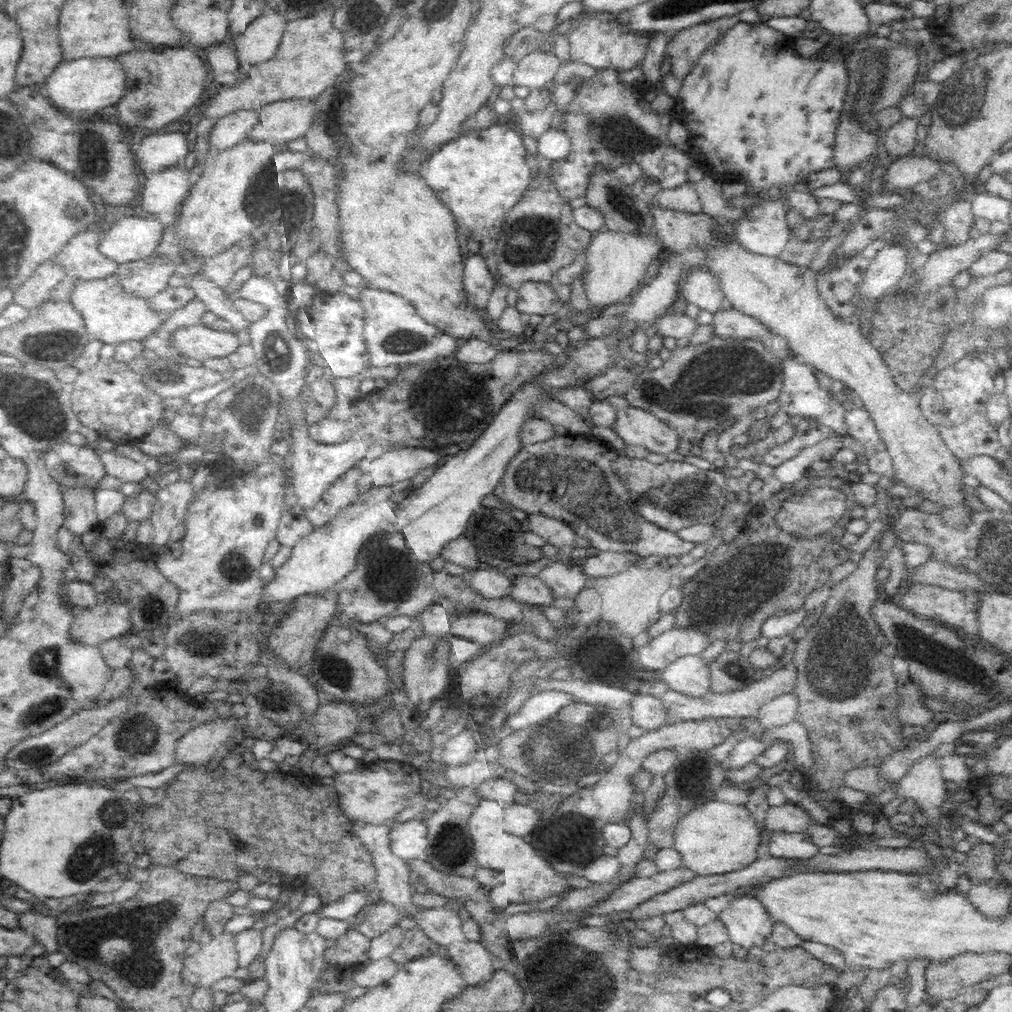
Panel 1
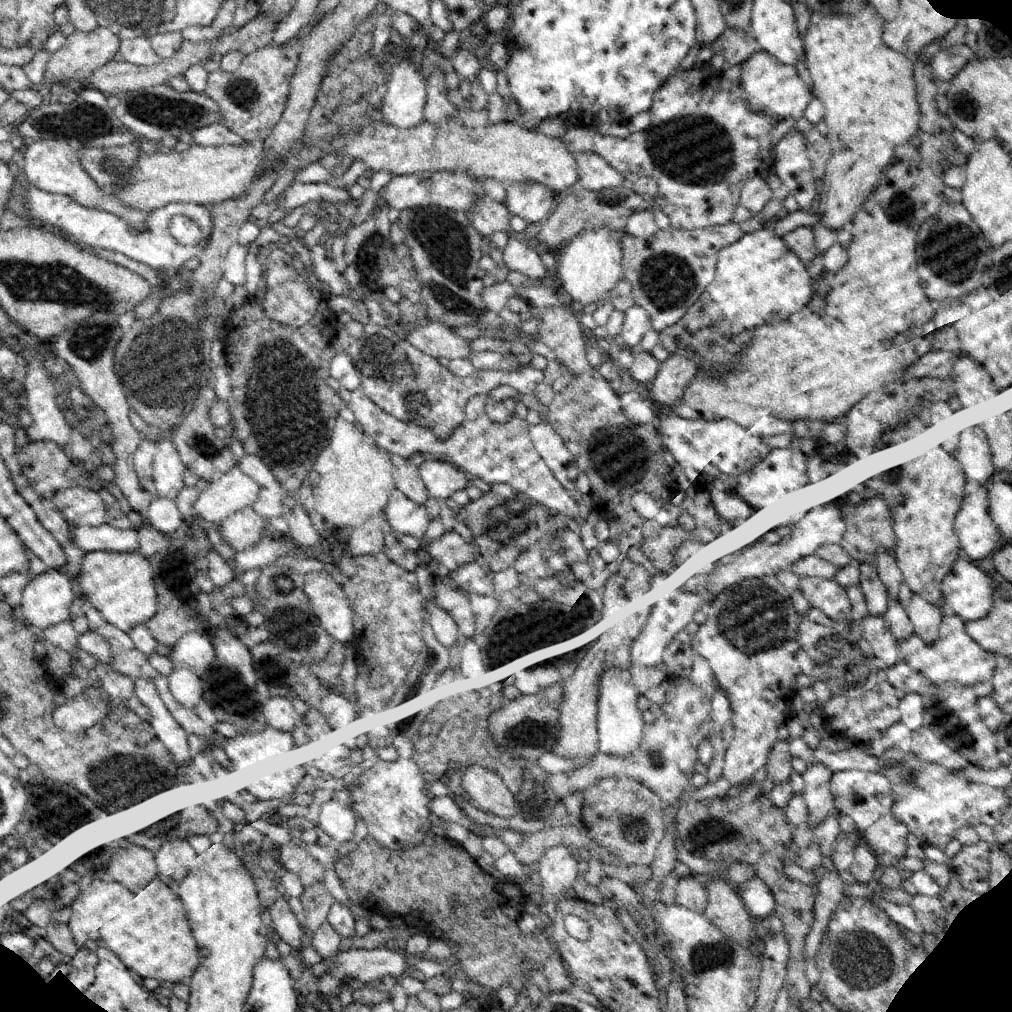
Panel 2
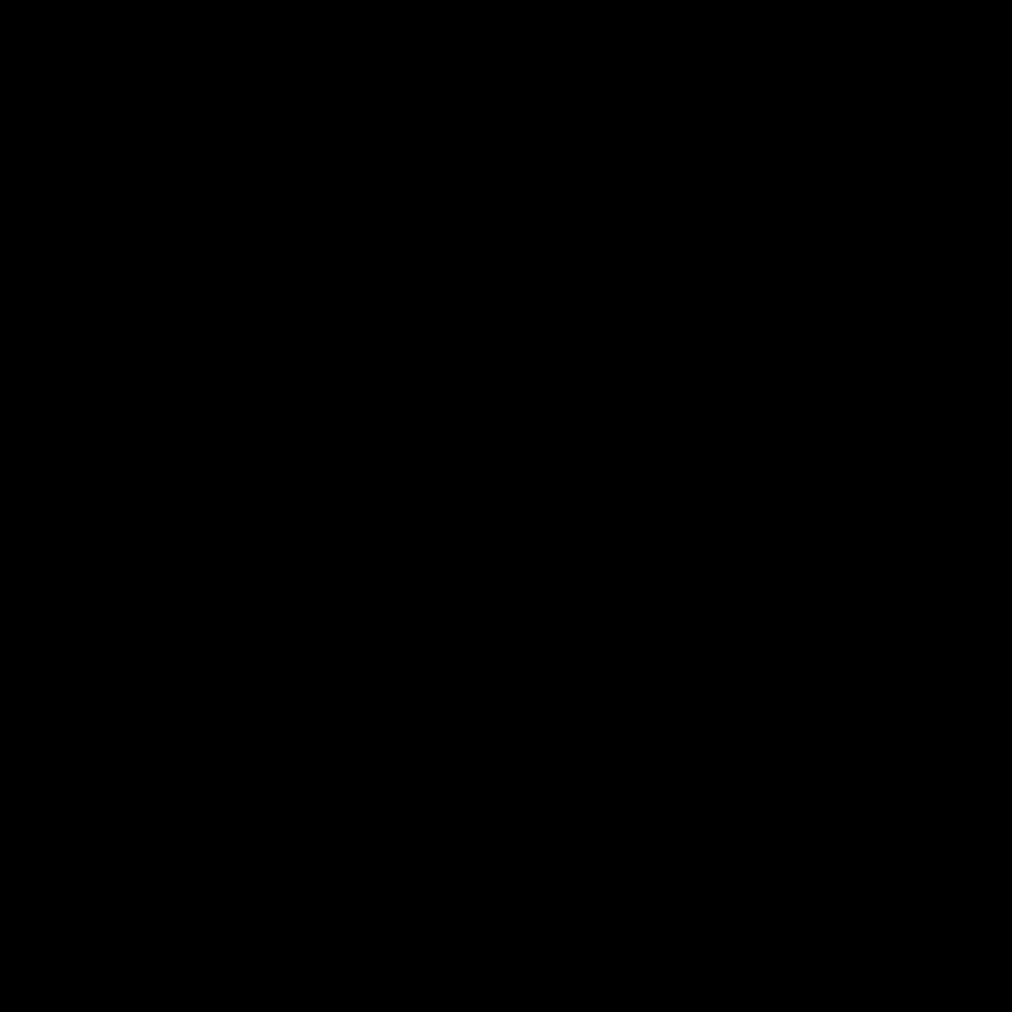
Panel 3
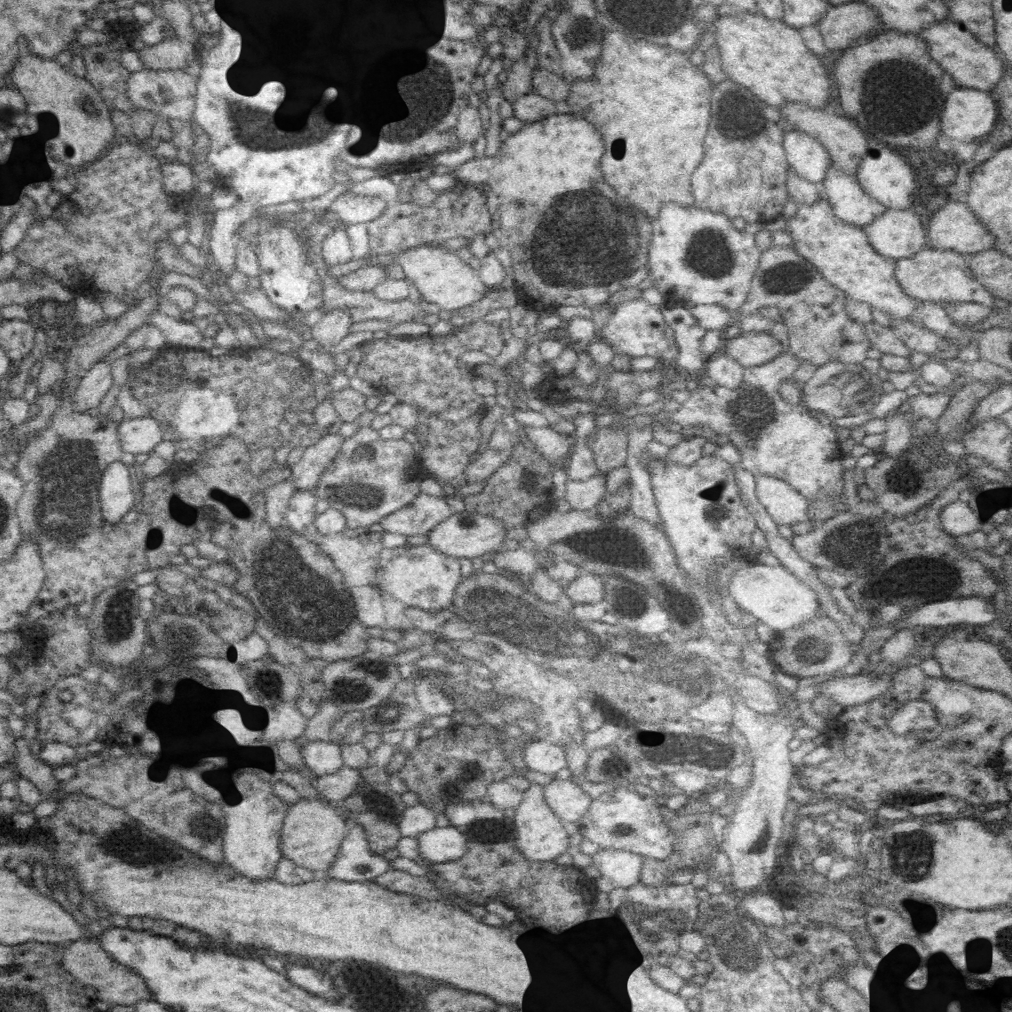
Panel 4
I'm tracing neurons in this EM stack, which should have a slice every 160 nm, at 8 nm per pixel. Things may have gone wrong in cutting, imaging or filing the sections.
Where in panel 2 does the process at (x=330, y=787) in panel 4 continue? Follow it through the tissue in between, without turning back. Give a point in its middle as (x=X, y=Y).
(x=105, y=538)

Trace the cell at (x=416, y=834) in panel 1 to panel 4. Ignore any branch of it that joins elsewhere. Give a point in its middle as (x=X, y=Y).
(x=624, y=869)

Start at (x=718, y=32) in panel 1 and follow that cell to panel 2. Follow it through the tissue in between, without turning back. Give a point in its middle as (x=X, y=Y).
(x=710, y=24)

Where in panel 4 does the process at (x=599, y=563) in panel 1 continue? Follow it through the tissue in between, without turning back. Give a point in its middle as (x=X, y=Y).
(x=468, y=535)

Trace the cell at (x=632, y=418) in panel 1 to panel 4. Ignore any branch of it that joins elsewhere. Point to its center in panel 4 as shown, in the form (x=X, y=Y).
(x=317, y=459)

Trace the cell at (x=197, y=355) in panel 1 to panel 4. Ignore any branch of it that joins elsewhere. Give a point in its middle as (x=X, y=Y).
(x=749, y=350)

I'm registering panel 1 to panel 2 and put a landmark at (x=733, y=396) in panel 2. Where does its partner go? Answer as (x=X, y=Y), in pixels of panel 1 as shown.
(x=411, y=275)

